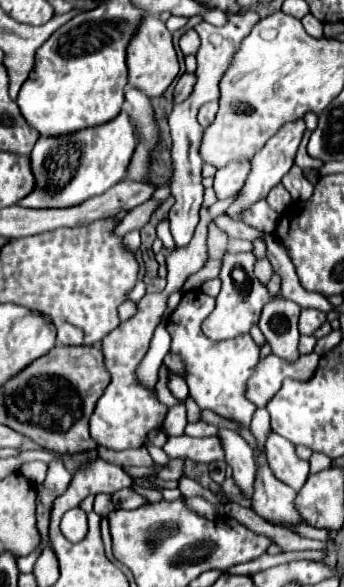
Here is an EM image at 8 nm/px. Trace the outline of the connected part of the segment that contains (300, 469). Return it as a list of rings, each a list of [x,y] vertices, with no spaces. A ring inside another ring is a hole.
[[[272,431],[266,439],[266,455],[274,475],[294,491],[300,491],[308,479],[308,461],[302,461],[296,455],[294,445]]]

